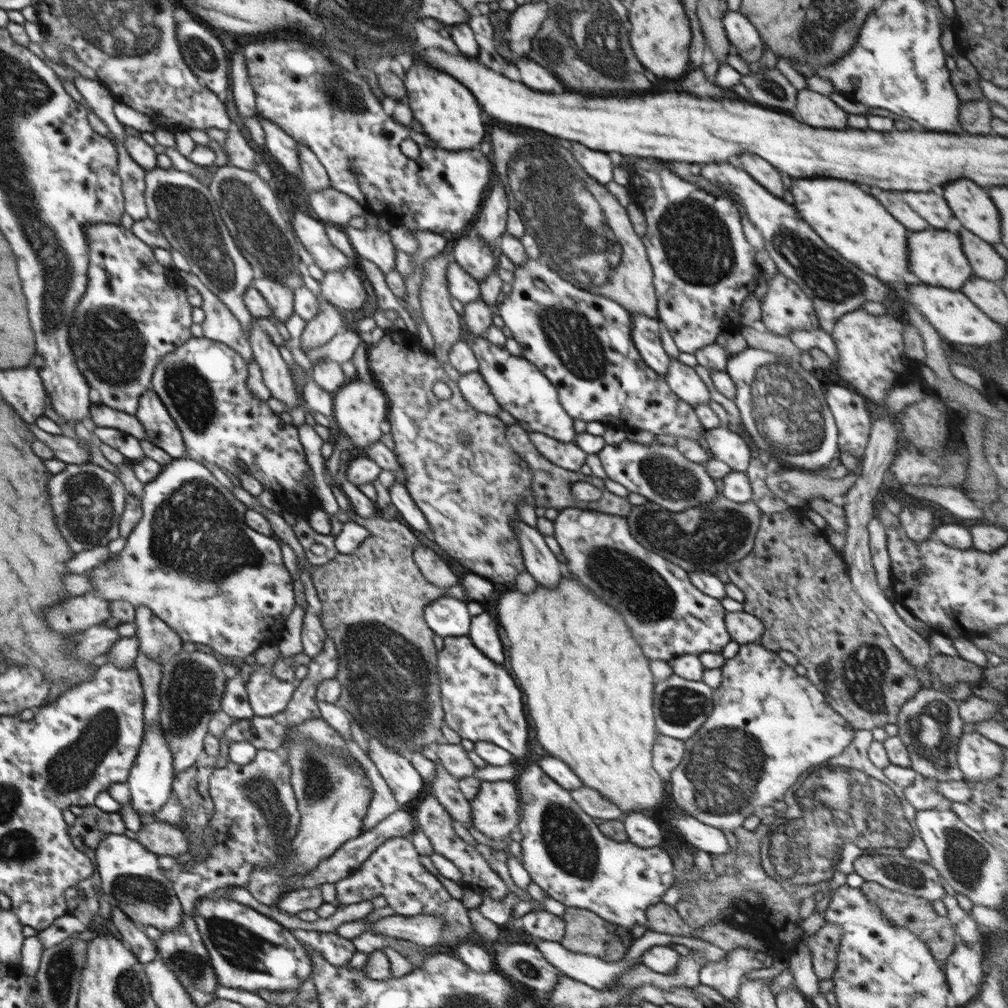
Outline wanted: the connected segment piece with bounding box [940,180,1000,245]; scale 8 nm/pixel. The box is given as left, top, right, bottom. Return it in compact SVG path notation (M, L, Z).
M958 180L940 190L953 216L972 234L988 244L1000 242L998 210L988 198L988 192L970 180Z

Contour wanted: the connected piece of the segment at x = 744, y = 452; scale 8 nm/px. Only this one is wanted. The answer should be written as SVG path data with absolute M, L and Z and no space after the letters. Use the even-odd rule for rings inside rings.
M720 426L705 430L705 439L714 459L726 463L733 471L746 472L755 453L742 436Z

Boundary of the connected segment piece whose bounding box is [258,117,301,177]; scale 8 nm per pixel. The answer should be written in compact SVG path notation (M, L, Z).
M258 117L265 133L266 150L292 176L301 172L297 143L286 134L282 127L264 117Z

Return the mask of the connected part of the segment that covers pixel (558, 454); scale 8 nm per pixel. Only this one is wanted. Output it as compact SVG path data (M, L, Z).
M539 432L529 433L529 439L543 457L564 470L579 471L586 462L587 452L584 452L574 442L560 442Z

